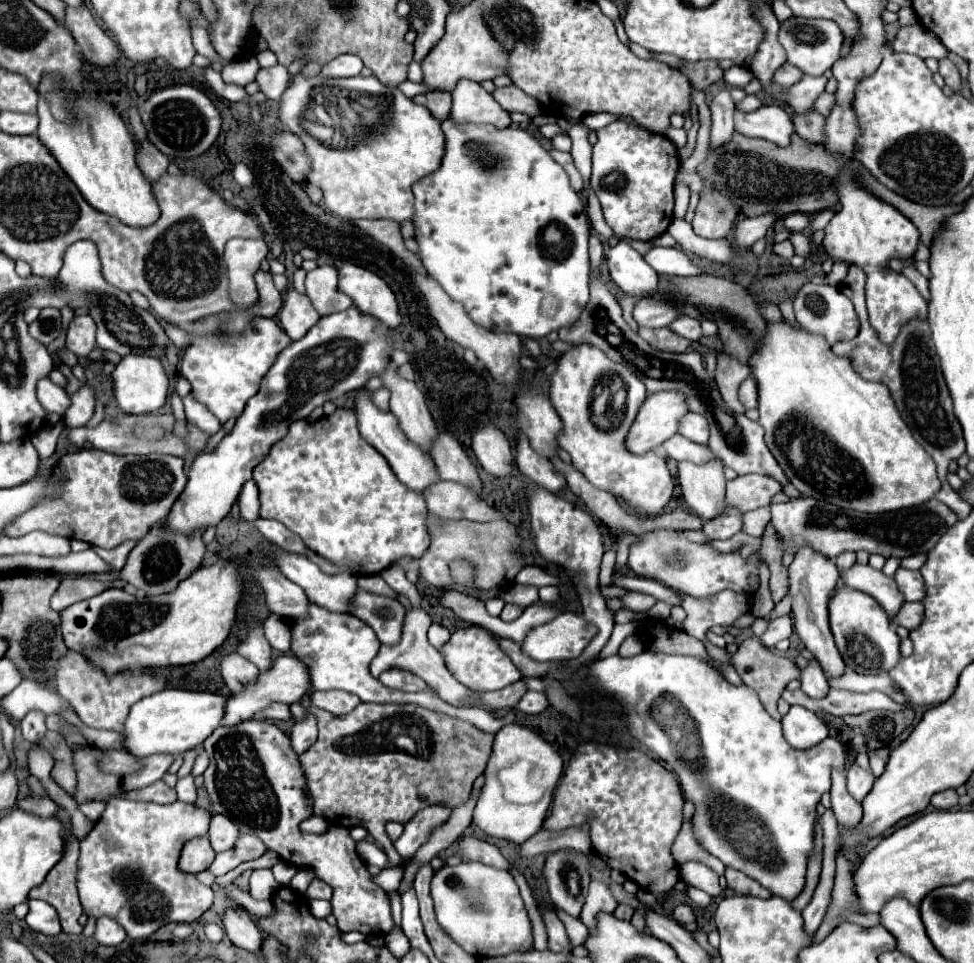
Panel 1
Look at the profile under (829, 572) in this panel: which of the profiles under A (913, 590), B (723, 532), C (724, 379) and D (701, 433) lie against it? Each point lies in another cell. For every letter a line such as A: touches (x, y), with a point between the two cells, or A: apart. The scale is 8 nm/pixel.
A: apart
B: apart
C: apart
D: apart

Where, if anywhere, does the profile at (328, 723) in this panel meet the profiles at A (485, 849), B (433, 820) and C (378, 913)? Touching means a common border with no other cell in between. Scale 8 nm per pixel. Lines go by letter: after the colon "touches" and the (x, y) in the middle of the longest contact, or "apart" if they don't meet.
A: apart
B: touches (426, 807)
C: touches (306, 783)

